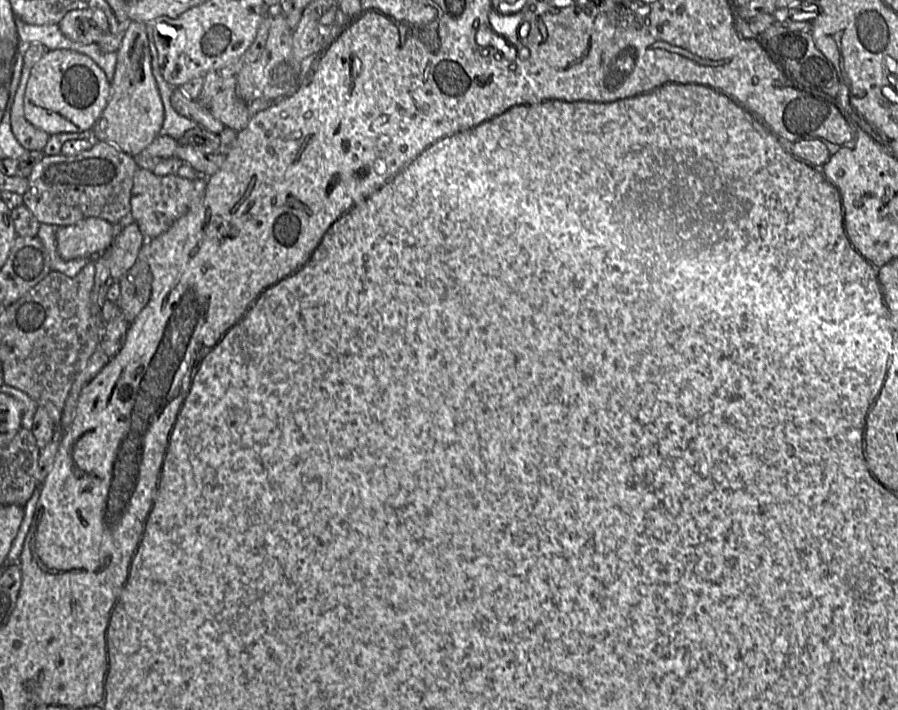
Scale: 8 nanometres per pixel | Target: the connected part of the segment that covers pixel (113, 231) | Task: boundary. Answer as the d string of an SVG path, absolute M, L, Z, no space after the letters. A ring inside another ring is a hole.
M89 217L56 229L56 246L66 260L94 258L105 252L121 228L98 217Z

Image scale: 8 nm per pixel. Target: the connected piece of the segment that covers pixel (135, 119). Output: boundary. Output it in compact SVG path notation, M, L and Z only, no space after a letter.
M131 20L117 51L111 95L107 106L92 129L93 137L97 141L113 144L123 152L135 156L160 135L163 122L164 106L152 72L147 25Z

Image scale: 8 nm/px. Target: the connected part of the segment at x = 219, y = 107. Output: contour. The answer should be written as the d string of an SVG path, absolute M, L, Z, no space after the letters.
M235 88L221 89L207 107L222 124L237 132L247 126L251 117L249 103L238 96Z

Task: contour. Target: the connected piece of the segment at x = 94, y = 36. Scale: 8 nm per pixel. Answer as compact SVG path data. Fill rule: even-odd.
M89 5L69 11L59 26L66 37L81 44L99 43L109 31L105 13Z

